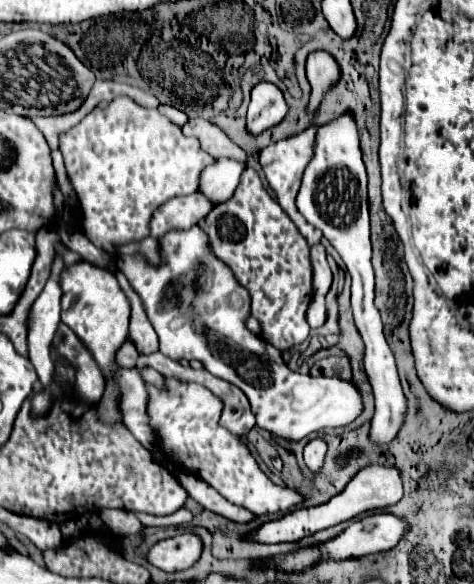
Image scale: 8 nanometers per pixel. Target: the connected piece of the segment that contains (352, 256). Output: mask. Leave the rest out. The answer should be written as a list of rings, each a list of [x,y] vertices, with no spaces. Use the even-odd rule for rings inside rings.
[[[343,113],[337,119],[323,125],[317,133],[315,155],[307,165],[303,183],[297,195],[297,209],[315,225],[323,237],[337,249],[351,275],[351,307],[355,327],[365,343],[365,373],[375,395],[375,415],[371,421],[371,439],[385,445],[391,443],[405,419],[405,395],[395,369],[395,357],[385,341],[379,311],[373,303],[373,267],[371,267],[371,241],[369,241],[369,201],[367,201],[367,173],[361,159],[359,131],[351,113]]]

